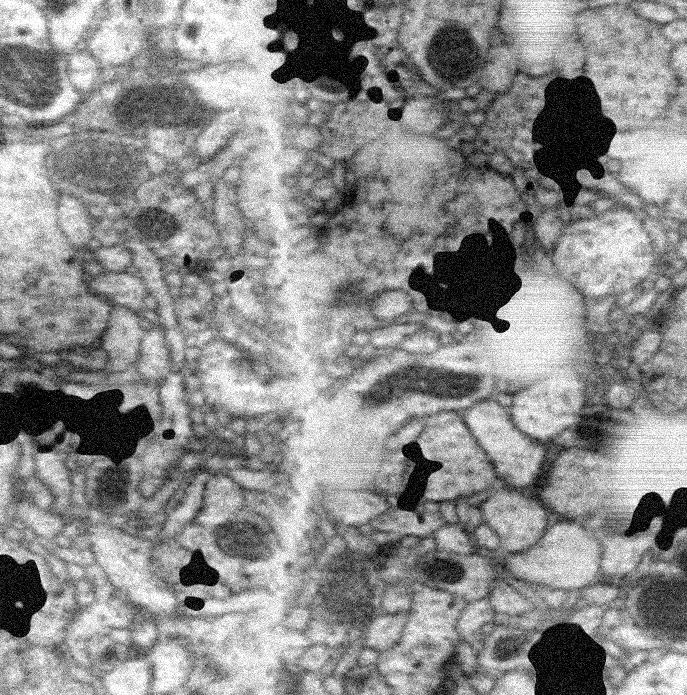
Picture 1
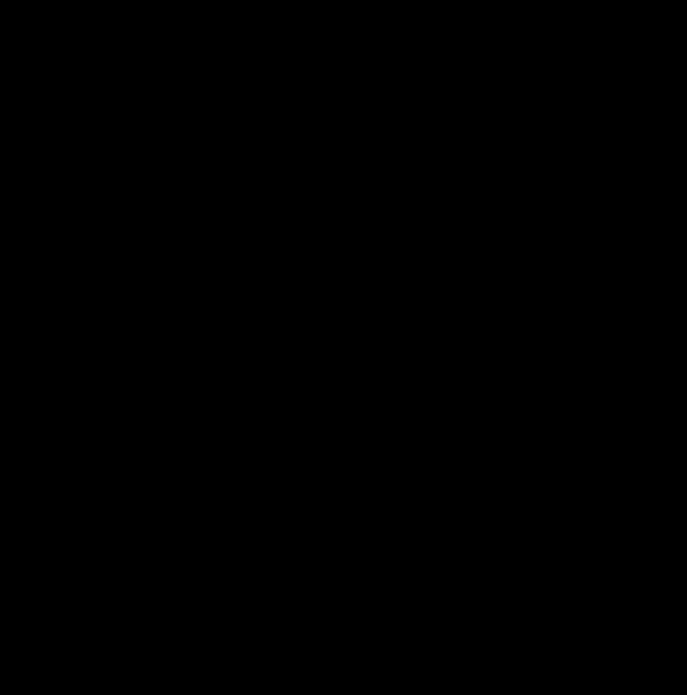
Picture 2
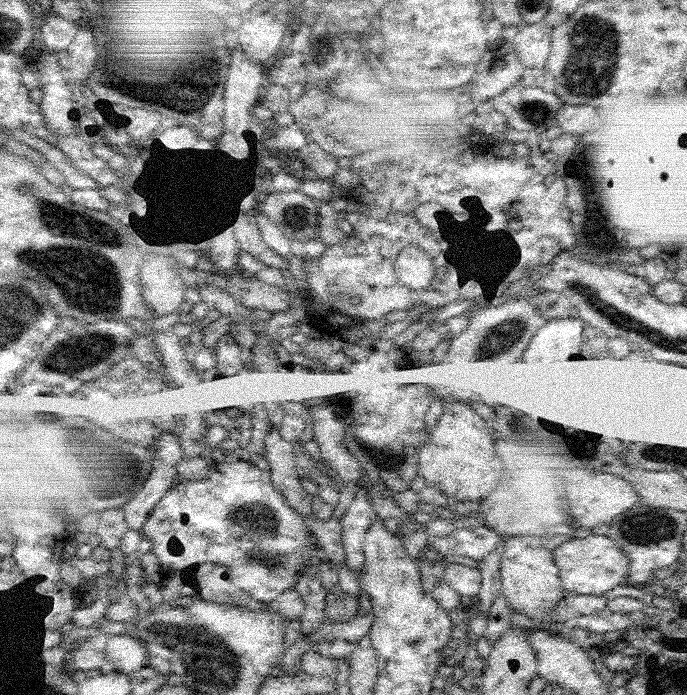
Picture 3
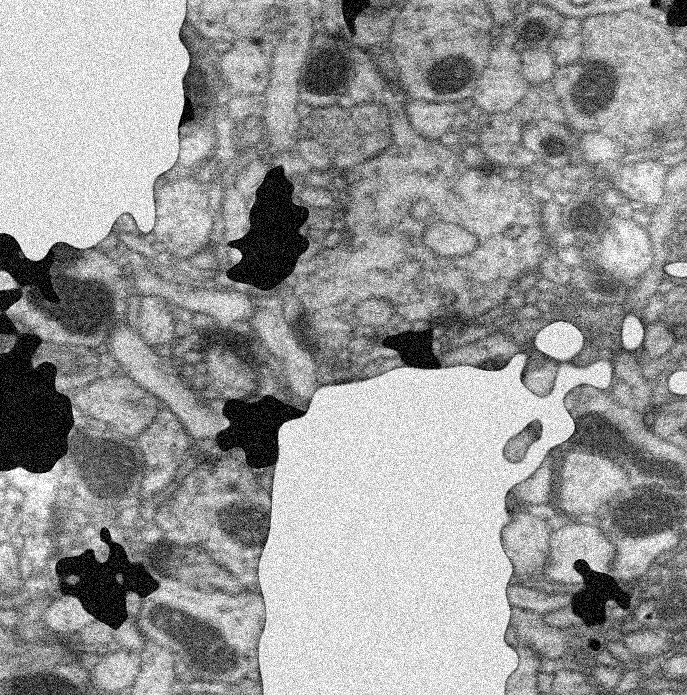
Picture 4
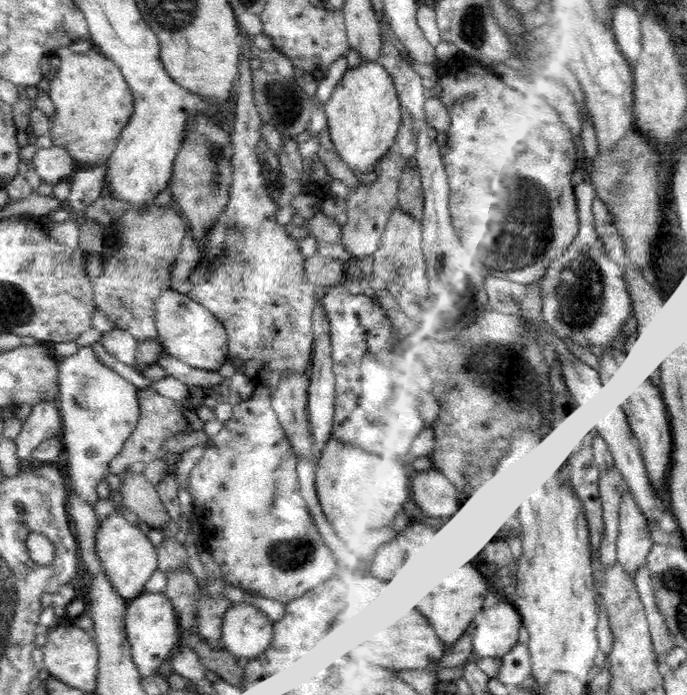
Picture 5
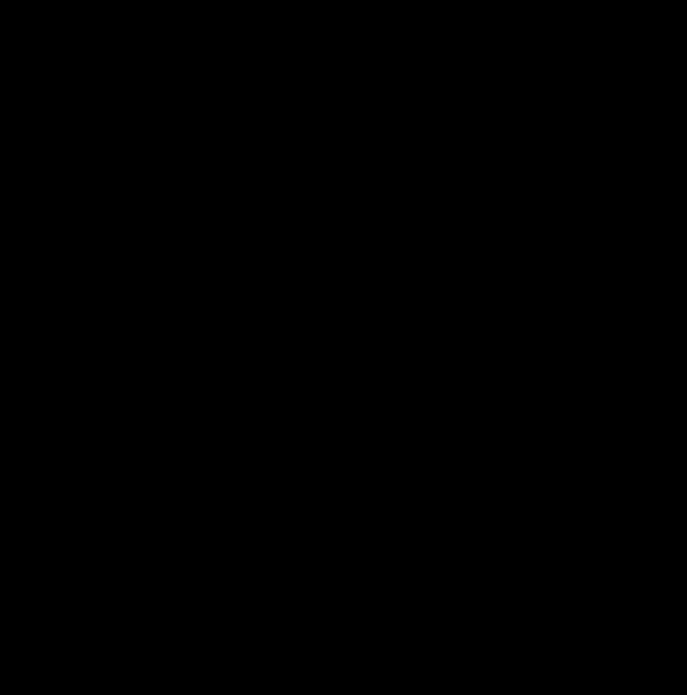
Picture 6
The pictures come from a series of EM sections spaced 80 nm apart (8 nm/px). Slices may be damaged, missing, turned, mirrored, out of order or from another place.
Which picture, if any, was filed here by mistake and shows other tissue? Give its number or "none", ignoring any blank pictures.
5

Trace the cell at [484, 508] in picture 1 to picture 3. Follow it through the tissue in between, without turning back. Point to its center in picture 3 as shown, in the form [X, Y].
[531, 582]

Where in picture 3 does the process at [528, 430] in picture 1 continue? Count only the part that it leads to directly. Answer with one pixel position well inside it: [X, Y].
[557, 345]

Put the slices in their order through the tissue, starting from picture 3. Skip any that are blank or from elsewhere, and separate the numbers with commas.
3, 4, 1

